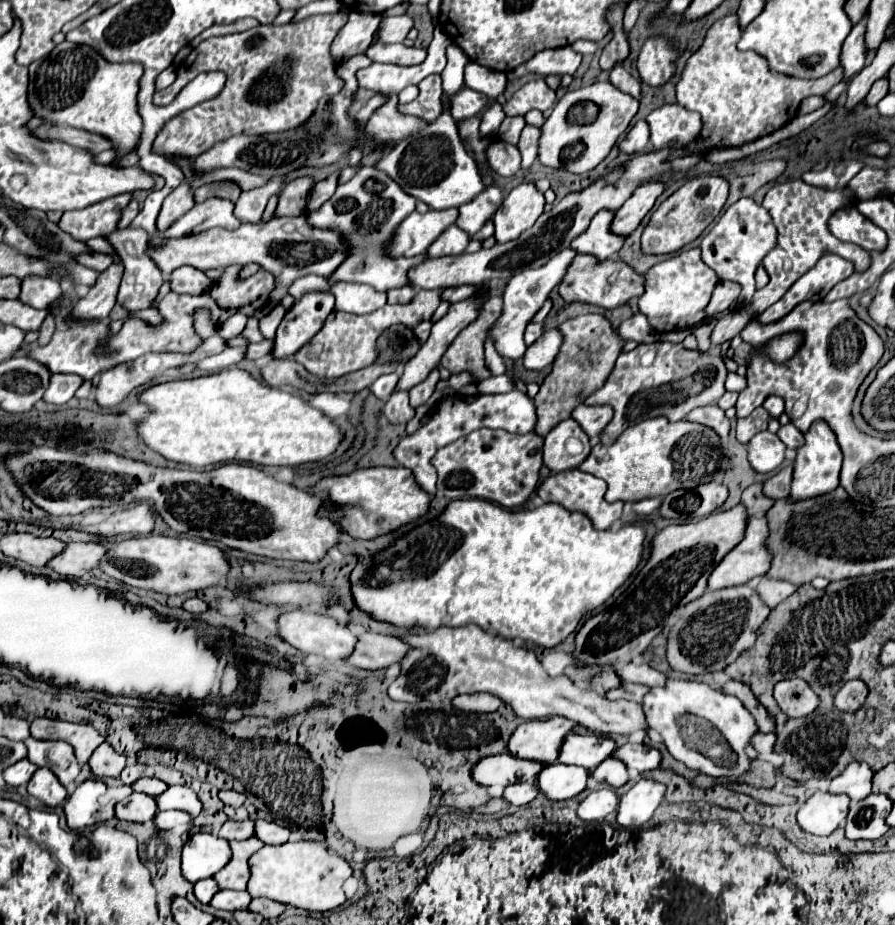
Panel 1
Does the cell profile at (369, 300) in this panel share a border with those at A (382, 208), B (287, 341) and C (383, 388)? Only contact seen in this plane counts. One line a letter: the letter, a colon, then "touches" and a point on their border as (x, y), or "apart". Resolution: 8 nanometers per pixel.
A: touches (359, 283)
B: touches (334, 299)
C: apart

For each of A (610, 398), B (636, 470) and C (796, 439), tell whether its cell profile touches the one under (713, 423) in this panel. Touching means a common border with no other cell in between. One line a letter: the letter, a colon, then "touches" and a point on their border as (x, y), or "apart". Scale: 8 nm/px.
A: touches (699, 407)
B: touches (708, 428)
C: apart

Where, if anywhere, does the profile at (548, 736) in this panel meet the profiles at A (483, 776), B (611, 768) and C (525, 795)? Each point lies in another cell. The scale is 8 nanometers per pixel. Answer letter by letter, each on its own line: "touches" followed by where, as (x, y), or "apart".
A: touches (524, 758)
B: apart
C: apart

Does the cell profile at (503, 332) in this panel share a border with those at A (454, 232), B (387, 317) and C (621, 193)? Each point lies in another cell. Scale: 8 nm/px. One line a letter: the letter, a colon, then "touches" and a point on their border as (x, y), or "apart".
A: apart
B: apart
C: touches (541, 264)

